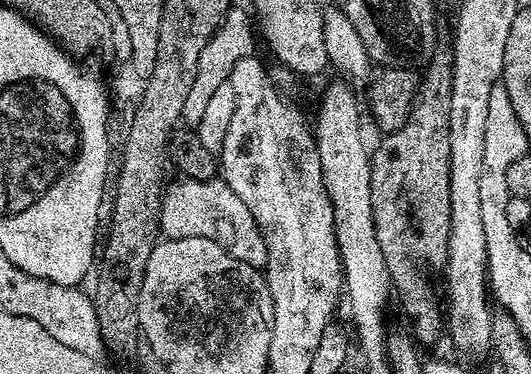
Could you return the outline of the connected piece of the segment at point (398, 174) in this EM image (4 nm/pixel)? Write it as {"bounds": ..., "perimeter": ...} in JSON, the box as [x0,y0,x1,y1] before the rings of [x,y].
{"bounds":[370,49,453,343],"perimeter":[[[439,49],[421,71],[420,85],[417,87],[408,120],[399,130],[387,133],[383,137],[386,139],[378,147],[373,147],[370,156],[370,191],[376,240],[380,244],[380,252],[384,252],[396,298],[398,294],[403,312],[414,325],[413,337],[419,343],[434,342],[444,334],[444,322],[443,319],[442,322],[440,320],[438,302],[434,299],[433,288],[429,286],[430,278],[426,275],[426,269],[429,266],[445,267],[450,243],[450,109],[453,75],[451,51]]]}

